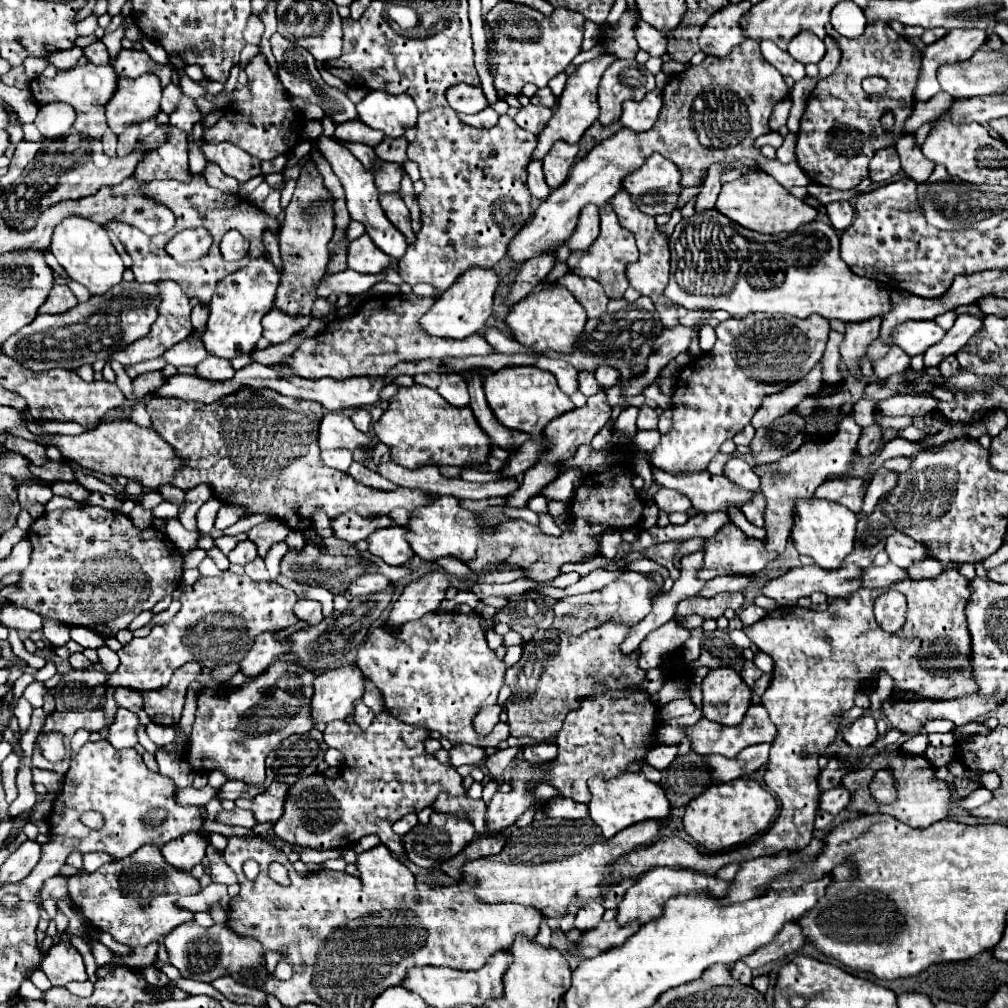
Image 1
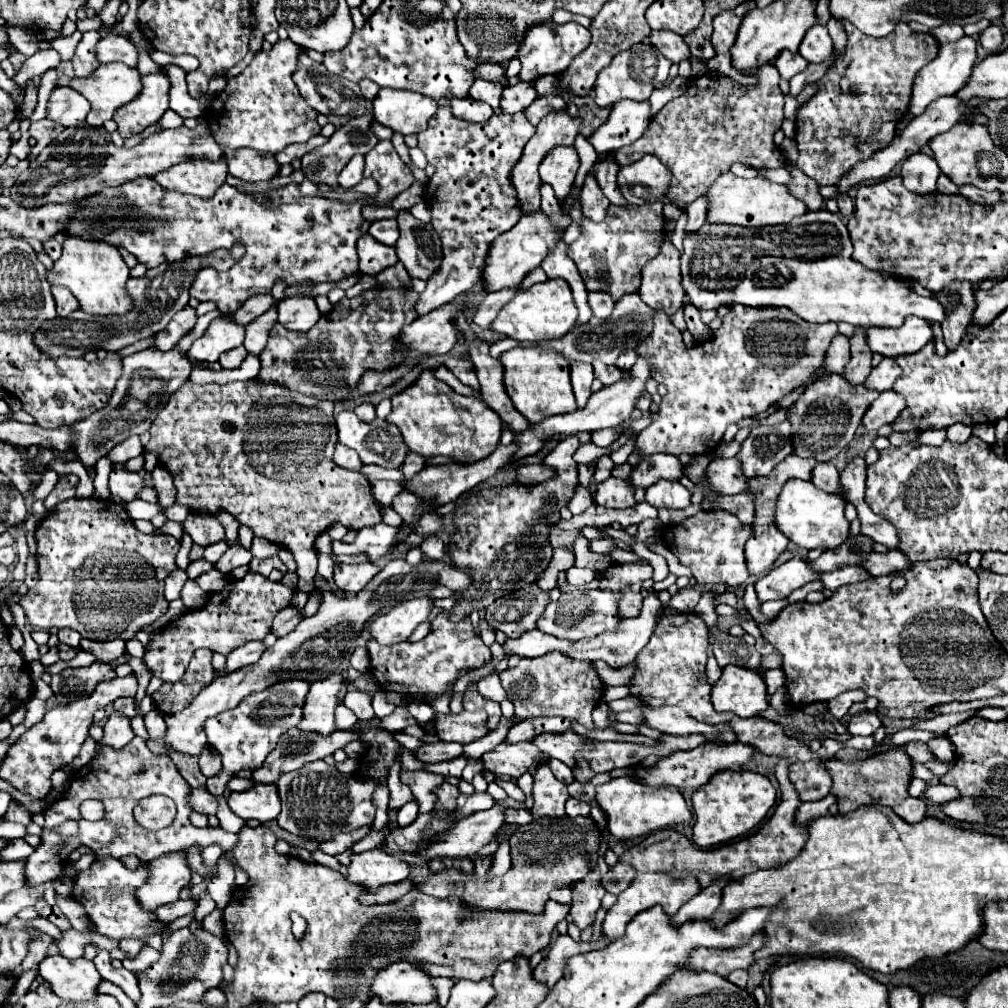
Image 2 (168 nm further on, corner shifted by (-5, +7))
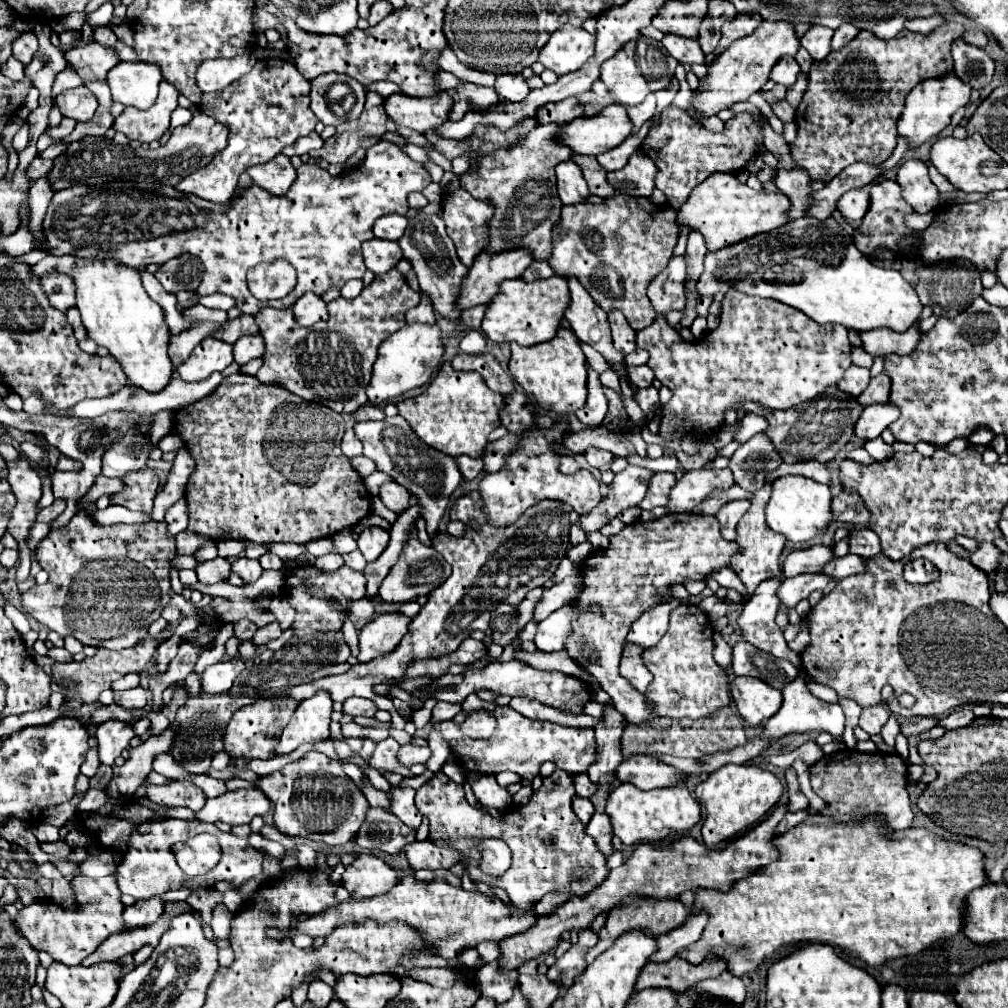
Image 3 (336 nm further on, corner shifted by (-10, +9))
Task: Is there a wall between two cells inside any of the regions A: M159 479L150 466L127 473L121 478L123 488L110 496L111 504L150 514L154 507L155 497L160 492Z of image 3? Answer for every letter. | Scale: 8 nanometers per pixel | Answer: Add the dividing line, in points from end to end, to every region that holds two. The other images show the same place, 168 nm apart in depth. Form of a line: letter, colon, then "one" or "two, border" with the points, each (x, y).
A: one

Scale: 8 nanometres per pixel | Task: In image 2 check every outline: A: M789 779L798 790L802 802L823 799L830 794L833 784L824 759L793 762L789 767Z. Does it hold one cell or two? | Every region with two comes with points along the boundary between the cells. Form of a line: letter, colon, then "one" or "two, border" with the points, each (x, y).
A: one

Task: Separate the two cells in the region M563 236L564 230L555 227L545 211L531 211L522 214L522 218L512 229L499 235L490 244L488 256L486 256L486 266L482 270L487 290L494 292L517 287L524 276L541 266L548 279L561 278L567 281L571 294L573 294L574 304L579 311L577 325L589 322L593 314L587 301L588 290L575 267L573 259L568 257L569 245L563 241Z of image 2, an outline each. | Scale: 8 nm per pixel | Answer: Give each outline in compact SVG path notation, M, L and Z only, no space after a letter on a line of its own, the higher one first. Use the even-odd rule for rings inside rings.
M531 211L522 214L522 218L512 229L499 235L490 244L488 256L486 256L486 266L482 270L487 290L494 292L517 287L524 276L536 267L541 266L541 262L544 262L549 251L556 248L558 241L563 236L564 230L555 227L545 211Z
M560 238L556 248L549 251L544 262L541 262L541 267L548 279L561 278L567 281L573 294L574 304L579 311L577 325L580 325L589 322L593 314L587 301L588 290L573 259L568 257L568 248L569 245Z

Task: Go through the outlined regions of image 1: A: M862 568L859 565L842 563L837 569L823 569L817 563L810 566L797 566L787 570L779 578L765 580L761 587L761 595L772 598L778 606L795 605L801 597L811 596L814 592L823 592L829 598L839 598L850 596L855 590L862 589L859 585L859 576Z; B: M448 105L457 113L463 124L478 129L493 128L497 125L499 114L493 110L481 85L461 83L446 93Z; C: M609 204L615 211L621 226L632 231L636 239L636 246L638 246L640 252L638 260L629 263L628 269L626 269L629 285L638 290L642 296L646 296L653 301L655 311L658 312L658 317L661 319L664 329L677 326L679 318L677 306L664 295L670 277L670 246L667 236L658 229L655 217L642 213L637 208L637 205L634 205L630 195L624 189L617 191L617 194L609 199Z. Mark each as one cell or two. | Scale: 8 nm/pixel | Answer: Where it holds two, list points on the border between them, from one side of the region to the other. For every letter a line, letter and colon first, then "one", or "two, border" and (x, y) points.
A: one
B: two, border (490, 106), (477, 113), (457, 113)
C: one

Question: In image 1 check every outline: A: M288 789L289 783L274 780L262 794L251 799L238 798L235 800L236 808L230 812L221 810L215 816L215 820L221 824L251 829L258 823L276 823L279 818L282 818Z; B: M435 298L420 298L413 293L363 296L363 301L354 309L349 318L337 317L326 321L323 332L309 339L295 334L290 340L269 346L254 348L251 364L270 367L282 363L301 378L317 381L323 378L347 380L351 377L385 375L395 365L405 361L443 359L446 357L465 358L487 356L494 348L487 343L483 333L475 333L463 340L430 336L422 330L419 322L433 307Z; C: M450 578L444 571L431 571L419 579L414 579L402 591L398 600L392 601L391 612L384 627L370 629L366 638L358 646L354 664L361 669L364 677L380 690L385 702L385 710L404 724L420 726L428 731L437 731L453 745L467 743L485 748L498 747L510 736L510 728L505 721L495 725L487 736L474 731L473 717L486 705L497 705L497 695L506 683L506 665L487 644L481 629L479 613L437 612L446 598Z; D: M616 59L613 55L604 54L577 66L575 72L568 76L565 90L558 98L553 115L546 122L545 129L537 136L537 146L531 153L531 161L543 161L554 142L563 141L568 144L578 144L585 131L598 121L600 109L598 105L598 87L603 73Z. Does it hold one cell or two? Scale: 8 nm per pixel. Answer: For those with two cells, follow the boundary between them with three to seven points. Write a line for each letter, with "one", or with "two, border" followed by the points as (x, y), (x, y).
A: two, border (236, 807), (247, 809), (258, 822)
B: two, border (304, 339), (292, 351), (282, 362)
C: two, border (435, 611), (407, 621), (396, 637), (383, 629)
D: one

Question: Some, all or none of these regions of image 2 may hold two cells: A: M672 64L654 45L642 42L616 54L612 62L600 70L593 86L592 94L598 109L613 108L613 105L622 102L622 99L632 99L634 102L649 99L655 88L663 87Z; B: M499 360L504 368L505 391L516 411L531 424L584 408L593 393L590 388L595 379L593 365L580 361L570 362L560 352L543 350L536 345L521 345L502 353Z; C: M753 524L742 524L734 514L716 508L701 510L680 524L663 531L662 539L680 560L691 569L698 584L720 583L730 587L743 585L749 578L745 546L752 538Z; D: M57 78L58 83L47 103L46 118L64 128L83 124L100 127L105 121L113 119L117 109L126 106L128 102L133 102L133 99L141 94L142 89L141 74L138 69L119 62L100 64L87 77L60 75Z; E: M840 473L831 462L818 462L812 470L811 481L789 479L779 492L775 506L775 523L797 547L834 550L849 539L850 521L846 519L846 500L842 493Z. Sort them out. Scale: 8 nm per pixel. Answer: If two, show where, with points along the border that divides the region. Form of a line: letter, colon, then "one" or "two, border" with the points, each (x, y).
A: one
B: two, border (571, 362), (569, 381), (578, 408)
C: one
D: two, border (56, 88), (58, 86), (70, 86), (86, 99), (90, 107), (84, 119), (85, 123)
E: two, border (811, 481), (826, 492), (841, 494)

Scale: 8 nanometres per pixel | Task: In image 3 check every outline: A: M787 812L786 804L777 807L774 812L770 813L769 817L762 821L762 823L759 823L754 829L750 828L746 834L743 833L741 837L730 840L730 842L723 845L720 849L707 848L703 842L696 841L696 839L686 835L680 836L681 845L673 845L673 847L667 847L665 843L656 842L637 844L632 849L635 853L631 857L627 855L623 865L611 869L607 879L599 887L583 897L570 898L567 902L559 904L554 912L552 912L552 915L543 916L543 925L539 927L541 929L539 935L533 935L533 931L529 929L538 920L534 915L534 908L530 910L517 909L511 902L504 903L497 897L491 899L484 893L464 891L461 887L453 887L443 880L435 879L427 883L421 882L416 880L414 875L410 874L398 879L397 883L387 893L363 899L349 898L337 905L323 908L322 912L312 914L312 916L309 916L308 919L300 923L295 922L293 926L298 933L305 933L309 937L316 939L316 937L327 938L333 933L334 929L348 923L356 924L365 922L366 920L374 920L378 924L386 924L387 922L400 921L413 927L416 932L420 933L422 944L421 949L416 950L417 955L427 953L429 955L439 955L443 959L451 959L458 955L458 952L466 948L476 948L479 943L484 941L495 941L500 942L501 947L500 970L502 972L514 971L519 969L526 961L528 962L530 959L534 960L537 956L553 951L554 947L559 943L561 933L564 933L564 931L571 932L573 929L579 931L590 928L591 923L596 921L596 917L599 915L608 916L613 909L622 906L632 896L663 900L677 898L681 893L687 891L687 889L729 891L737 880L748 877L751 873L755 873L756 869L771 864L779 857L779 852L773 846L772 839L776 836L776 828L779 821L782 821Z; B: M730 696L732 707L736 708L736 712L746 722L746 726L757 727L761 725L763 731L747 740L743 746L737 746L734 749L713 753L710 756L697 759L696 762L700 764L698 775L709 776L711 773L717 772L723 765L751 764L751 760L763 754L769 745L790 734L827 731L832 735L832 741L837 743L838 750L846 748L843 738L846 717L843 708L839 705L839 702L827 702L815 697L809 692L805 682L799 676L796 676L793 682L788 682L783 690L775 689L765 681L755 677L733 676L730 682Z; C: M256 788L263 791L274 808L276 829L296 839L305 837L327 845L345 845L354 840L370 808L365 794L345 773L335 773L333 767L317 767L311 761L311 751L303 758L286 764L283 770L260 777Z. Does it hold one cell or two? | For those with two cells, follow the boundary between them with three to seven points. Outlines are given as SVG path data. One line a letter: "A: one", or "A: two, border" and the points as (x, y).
A: two, border (529, 929), (507, 936), (499, 941)
B: two, border (782, 690), (782, 703), (778, 710), (762, 725)
C: one

